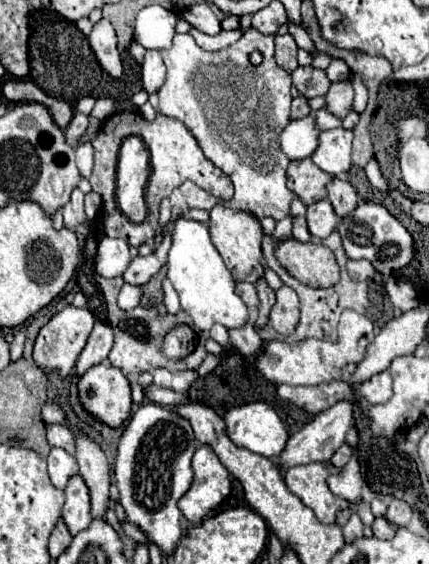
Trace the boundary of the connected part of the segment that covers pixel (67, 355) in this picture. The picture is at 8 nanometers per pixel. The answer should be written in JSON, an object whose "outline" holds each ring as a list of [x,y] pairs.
{"outline":[[[67,306],[61,312],[57,312],[37,334],[35,348],[33,348],[33,360],[43,372],[57,372],[59,376],[69,376],[75,368],[75,362],[85,348],[85,342],[89,338],[89,332],[93,330],[95,318],[87,308],[75,308]]]}

